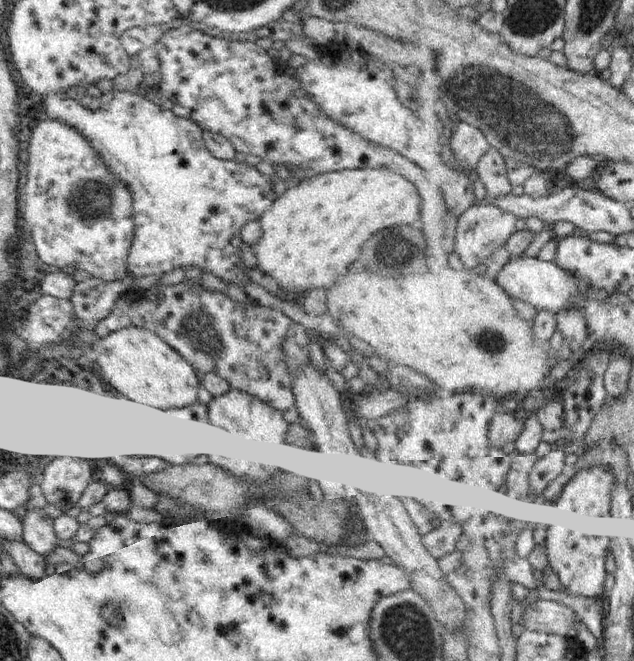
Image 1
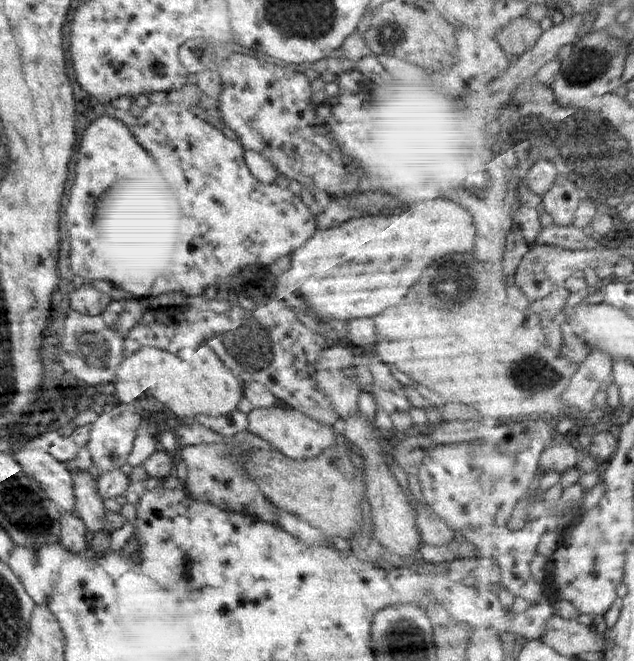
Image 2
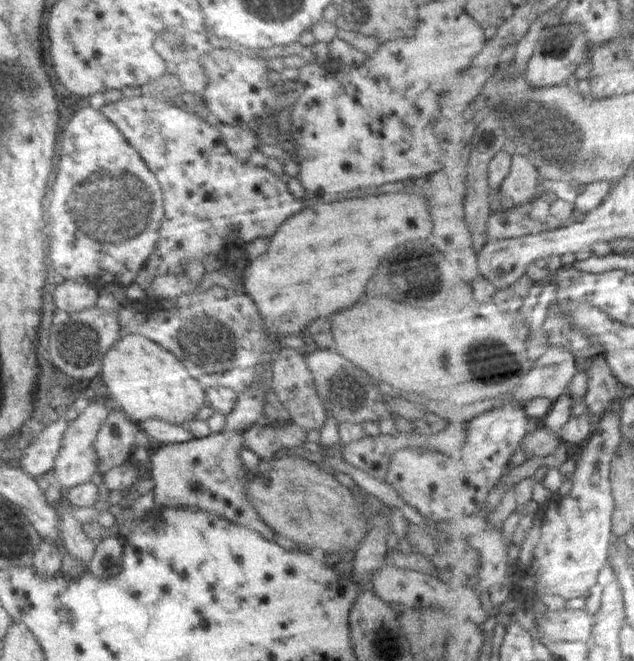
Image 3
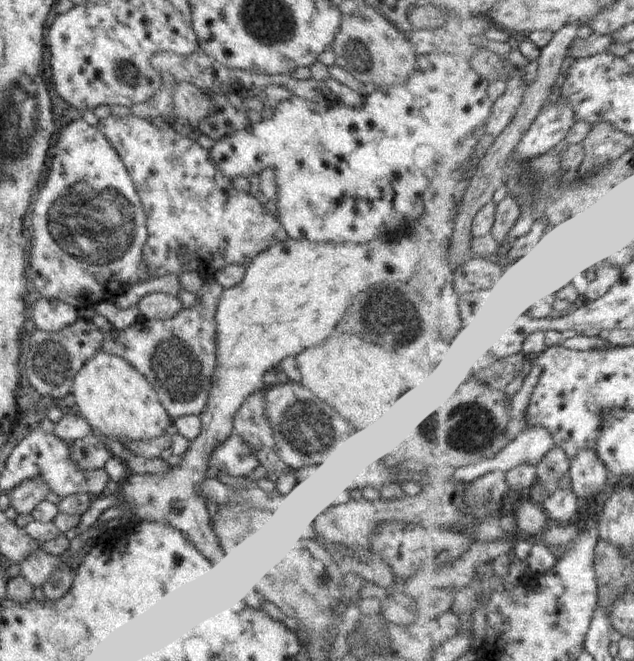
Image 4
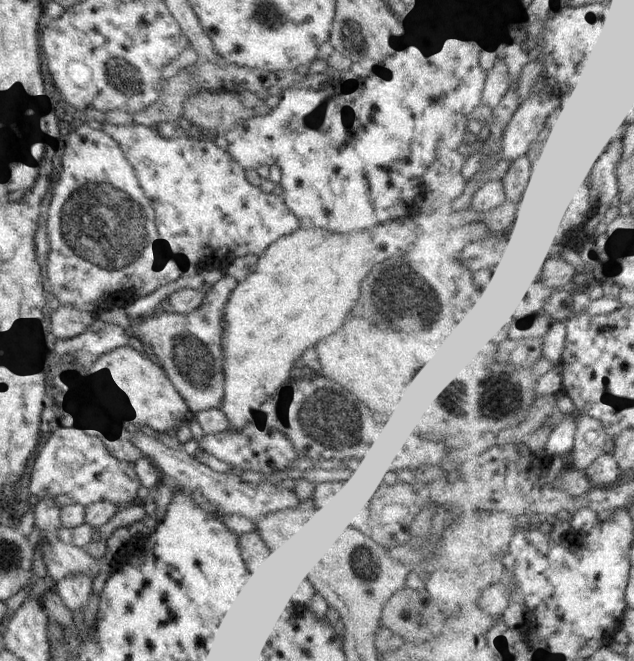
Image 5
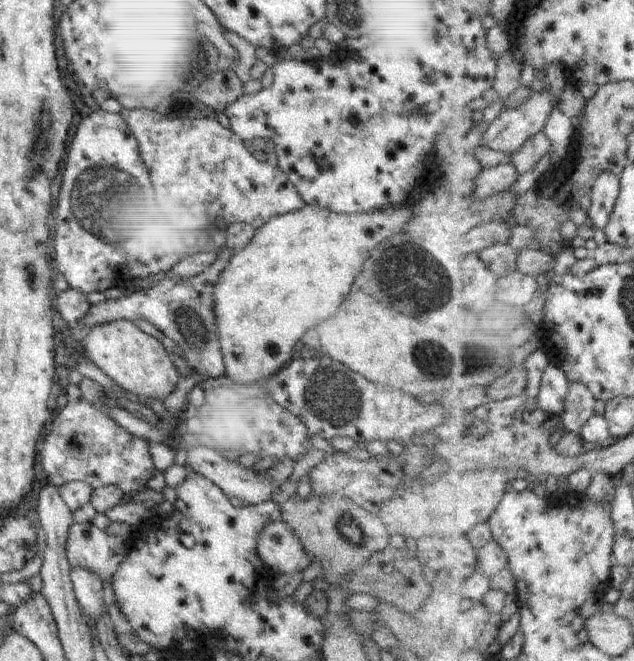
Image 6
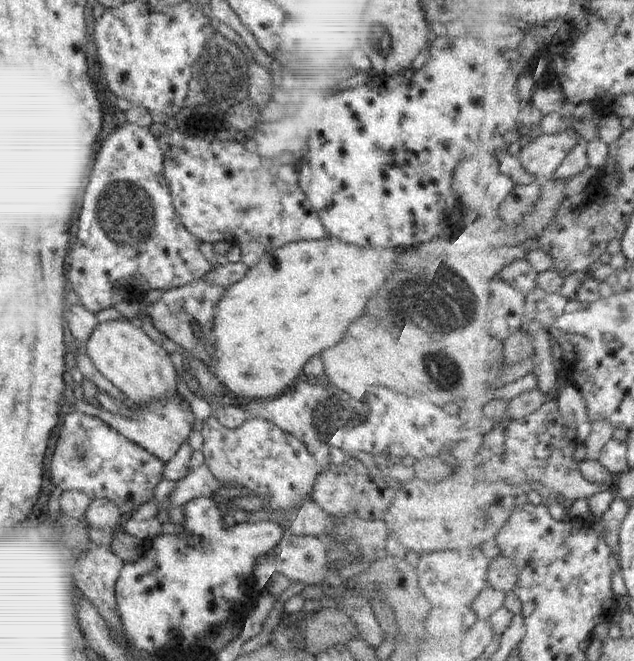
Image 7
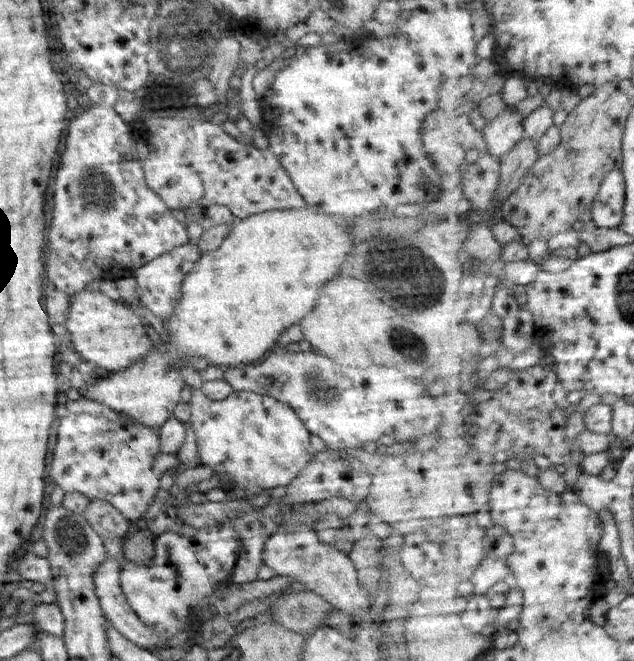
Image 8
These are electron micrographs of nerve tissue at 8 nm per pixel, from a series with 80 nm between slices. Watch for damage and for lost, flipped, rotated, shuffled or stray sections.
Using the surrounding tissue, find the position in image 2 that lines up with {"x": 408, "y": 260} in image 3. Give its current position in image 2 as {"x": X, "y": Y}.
{"x": 449, "y": 266}

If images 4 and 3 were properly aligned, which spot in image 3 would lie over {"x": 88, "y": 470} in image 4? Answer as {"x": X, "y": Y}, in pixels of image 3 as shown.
{"x": 122, "y": 448}

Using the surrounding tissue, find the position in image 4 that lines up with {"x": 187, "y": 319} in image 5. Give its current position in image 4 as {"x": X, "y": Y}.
{"x": 167, "y": 320}

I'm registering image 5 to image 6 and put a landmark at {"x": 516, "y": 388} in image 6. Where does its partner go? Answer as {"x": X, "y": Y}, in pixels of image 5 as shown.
{"x": 531, "y": 426}

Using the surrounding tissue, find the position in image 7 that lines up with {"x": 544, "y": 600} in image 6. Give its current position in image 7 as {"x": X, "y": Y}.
{"x": 546, "y": 622}

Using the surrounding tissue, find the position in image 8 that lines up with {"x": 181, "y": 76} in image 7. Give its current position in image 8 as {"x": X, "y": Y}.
{"x": 145, "y": 52}

